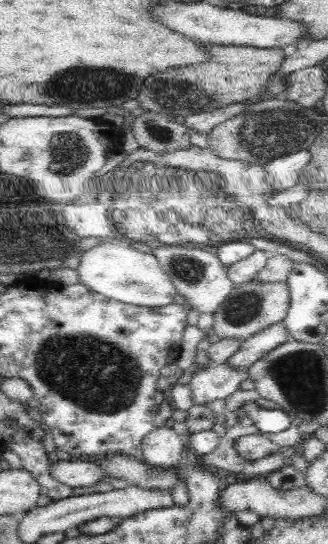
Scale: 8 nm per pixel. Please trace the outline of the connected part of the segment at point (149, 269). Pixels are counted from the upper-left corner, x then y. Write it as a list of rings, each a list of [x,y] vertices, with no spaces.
[[[110,238],[84,251],[82,258],[79,259],[77,267],[79,283],[106,298],[148,308],[166,306],[179,300],[177,290],[154,254],[144,254],[132,246],[124,246],[122,242]]]

